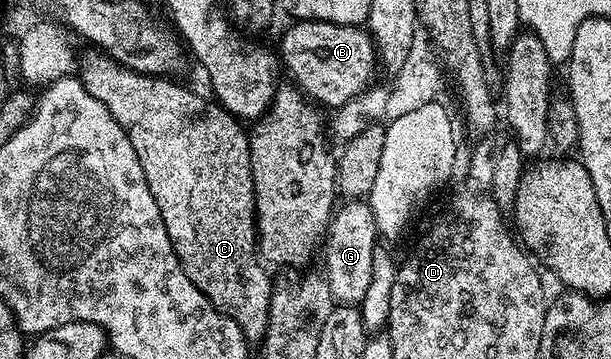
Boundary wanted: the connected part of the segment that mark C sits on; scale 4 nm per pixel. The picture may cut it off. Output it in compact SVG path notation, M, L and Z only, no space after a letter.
M82 51L79 56L81 85L91 98L99 98L99 102L107 106L111 118L115 118L115 122L119 122L121 129L129 135L139 166L143 166L147 190L151 190L151 198L155 198L155 206L159 206L163 226L167 226L171 246L182 270L218 310L235 321L246 340L261 341L267 330L269 303L275 284L269 281L266 265L257 251L257 211L246 129L241 129L244 127L237 117L221 107L216 99L200 96L176 84L173 78L132 72L103 52L92 51Z

